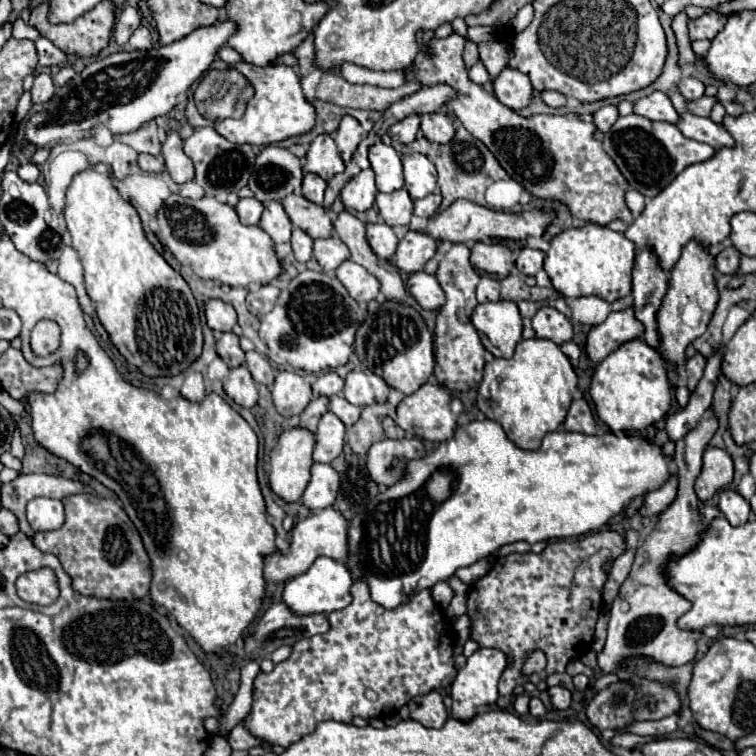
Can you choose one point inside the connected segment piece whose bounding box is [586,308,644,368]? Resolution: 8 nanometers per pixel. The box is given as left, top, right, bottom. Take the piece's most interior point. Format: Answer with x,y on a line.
619,327

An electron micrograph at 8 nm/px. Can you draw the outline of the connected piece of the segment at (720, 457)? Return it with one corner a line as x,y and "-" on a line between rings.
708,446
704,450
702,472
696,480
698,498
702,502
710,500
718,490
722,490
724,486
728,486
732,482
732,474
734,474
734,466
732,466
730,454
722,448

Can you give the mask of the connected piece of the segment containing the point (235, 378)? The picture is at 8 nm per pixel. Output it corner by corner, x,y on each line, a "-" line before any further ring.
242,366
230,370
228,378
224,380
224,390
238,406
252,408
258,402
258,384

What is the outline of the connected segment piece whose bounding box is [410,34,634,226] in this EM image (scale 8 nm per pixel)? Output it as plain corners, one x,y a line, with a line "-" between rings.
450,34
442,40
432,40
432,56
418,52
410,78
416,78
424,86
450,84
452,88
456,88
458,98
452,100
448,108
454,110
458,120
474,138
484,142
484,146
494,154
508,176
522,184
532,196
550,202
562,202
564,206
568,206
574,218
586,222
606,226
612,220
622,220
626,224
632,224
632,212
624,202
624,192
630,186
614,160
604,154
602,142
594,138
596,126
592,122
580,120
578,114
536,114
524,118
506,108
482,86
470,82
462,62
464,44
466,40
458,34

